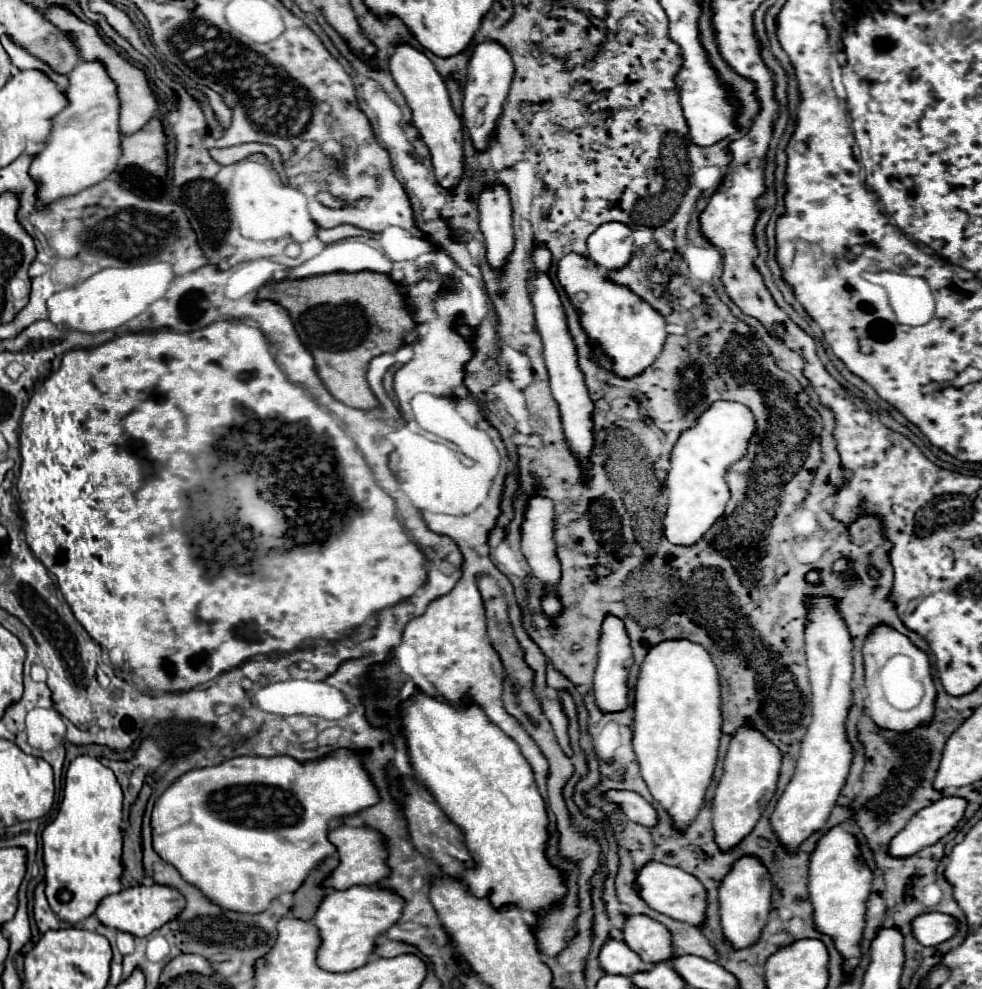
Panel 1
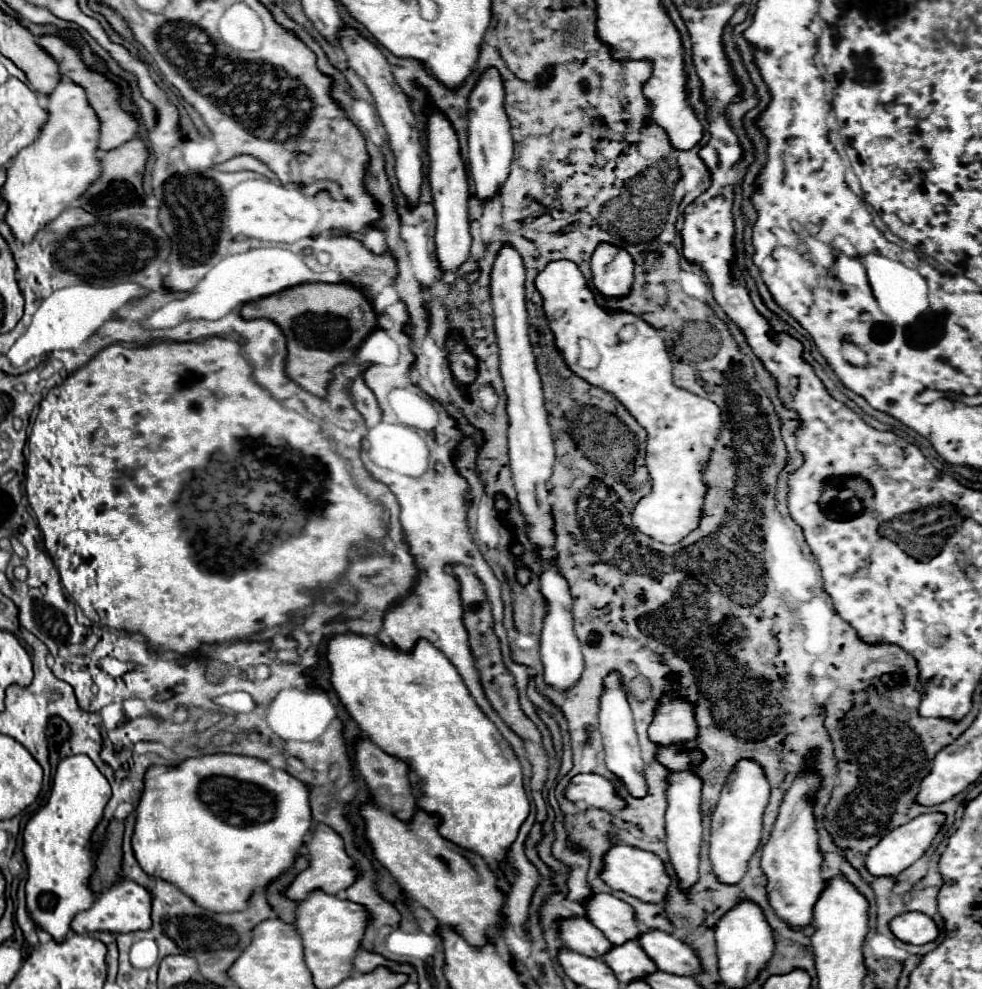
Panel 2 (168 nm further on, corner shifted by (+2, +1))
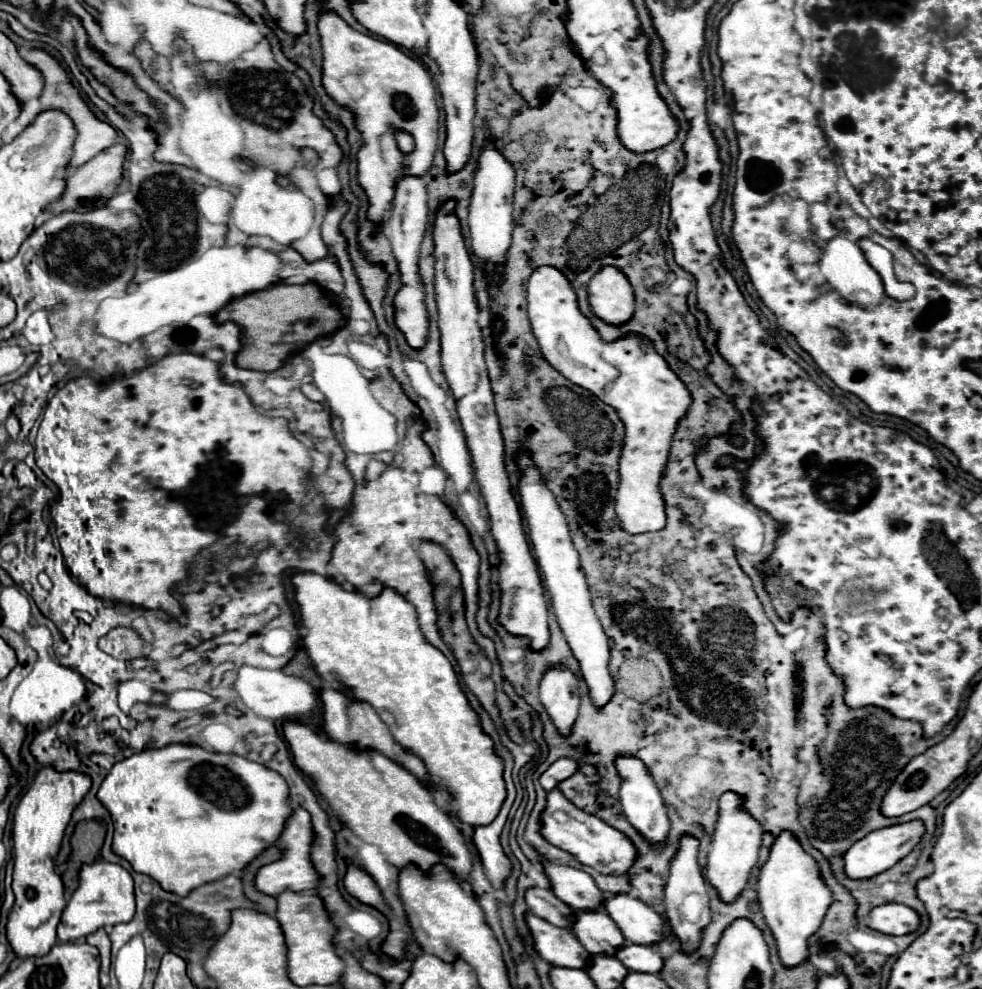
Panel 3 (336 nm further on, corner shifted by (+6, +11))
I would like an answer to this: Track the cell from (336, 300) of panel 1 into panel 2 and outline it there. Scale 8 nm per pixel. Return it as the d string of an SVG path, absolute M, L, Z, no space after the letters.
M306 282L292 286L292 290L282 290L280 294L270 294L268 298L258 298L242 306L244 318L268 318L276 322L288 340L288 376L304 390L324 398L328 394L328 384L334 378L332 370L348 362L364 344L364 340L378 330L378 314L358 286L348 286L346 282Z

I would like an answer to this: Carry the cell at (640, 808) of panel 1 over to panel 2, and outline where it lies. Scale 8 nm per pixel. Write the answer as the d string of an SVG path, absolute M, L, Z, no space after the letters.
M578 774L572 778L570 786L566 788L566 798L576 802L584 800L588 806L602 808L608 812L620 812L626 808L626 802L616 792L614 784L598 774Z

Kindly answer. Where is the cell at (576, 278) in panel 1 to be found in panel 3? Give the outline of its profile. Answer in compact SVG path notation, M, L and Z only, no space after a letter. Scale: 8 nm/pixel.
M538 268L528 280L528 318L546 362L576 386L590 390L604 404L612 406L624 424L620 454L620 480L616 490L616 516L628 534L654 532L664 528L666 512L658 490L662 470L668 462L670 440L676 424L692 404L688 388L668 368L648 338L628 334L612 344L604 342L590 320L578 310L576 294L566 276L552 268Z

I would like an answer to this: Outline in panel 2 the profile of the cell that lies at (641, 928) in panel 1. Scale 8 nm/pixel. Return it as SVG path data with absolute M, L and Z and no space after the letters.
M596 892L584 906L588 910L588 920L598 930L602 930L602 934L612 944L622 946L624 942L640 938L642 932L636 920L636 912L624 900L612 894Z

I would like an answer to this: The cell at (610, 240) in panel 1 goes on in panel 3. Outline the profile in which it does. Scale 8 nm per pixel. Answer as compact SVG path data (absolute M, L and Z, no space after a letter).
M604 266L588 284L588 304L592 312L610 326L620 326L634 316L634 292L628 278Z

